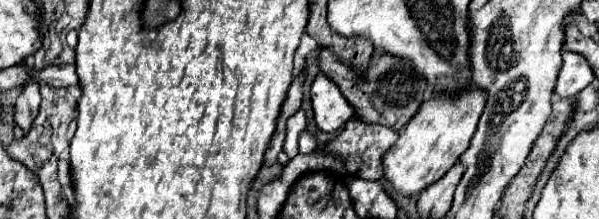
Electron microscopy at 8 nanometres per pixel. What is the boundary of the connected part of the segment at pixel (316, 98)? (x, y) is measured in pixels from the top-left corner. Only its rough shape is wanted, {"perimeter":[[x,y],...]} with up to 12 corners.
{"perimeter":[[335,82],[311,86],[315,124],[337,132],[355,114]]}

